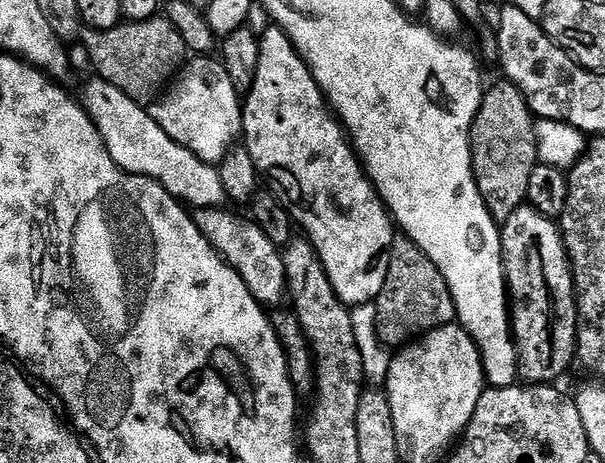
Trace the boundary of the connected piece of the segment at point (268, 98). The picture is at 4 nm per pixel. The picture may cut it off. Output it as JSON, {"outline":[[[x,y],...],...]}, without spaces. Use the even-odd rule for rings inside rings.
{"outline":[[[278,26],[265,30],[265,34],[259,37],[257,78],[242,105],[241,140],[253,158],[253,166],[257,166],[259,179],[266,191],[278,198],[298,227],[299,224],[303,227],[302,235],[315,248],[315,255],[337,298],[348,306],[370,305],[381,294],[381,286],[385,286],[389,250],[395,241],[397,228],[391,213],[383,205],[379,191],[371,185],[363,163],[355,155],[342,123],[333,115],[326,96],[307,68],[307,63],[299,57],[298,50],[291,45],[291,39]]]}

